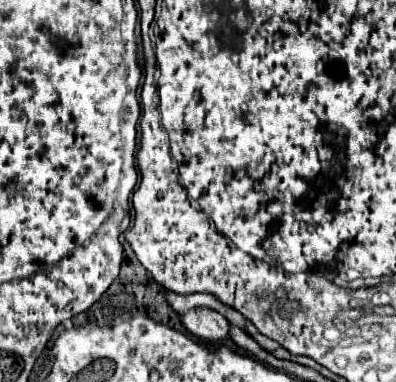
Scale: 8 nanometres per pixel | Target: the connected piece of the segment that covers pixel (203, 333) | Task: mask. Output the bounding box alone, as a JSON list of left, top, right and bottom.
[182,309,230,345]

